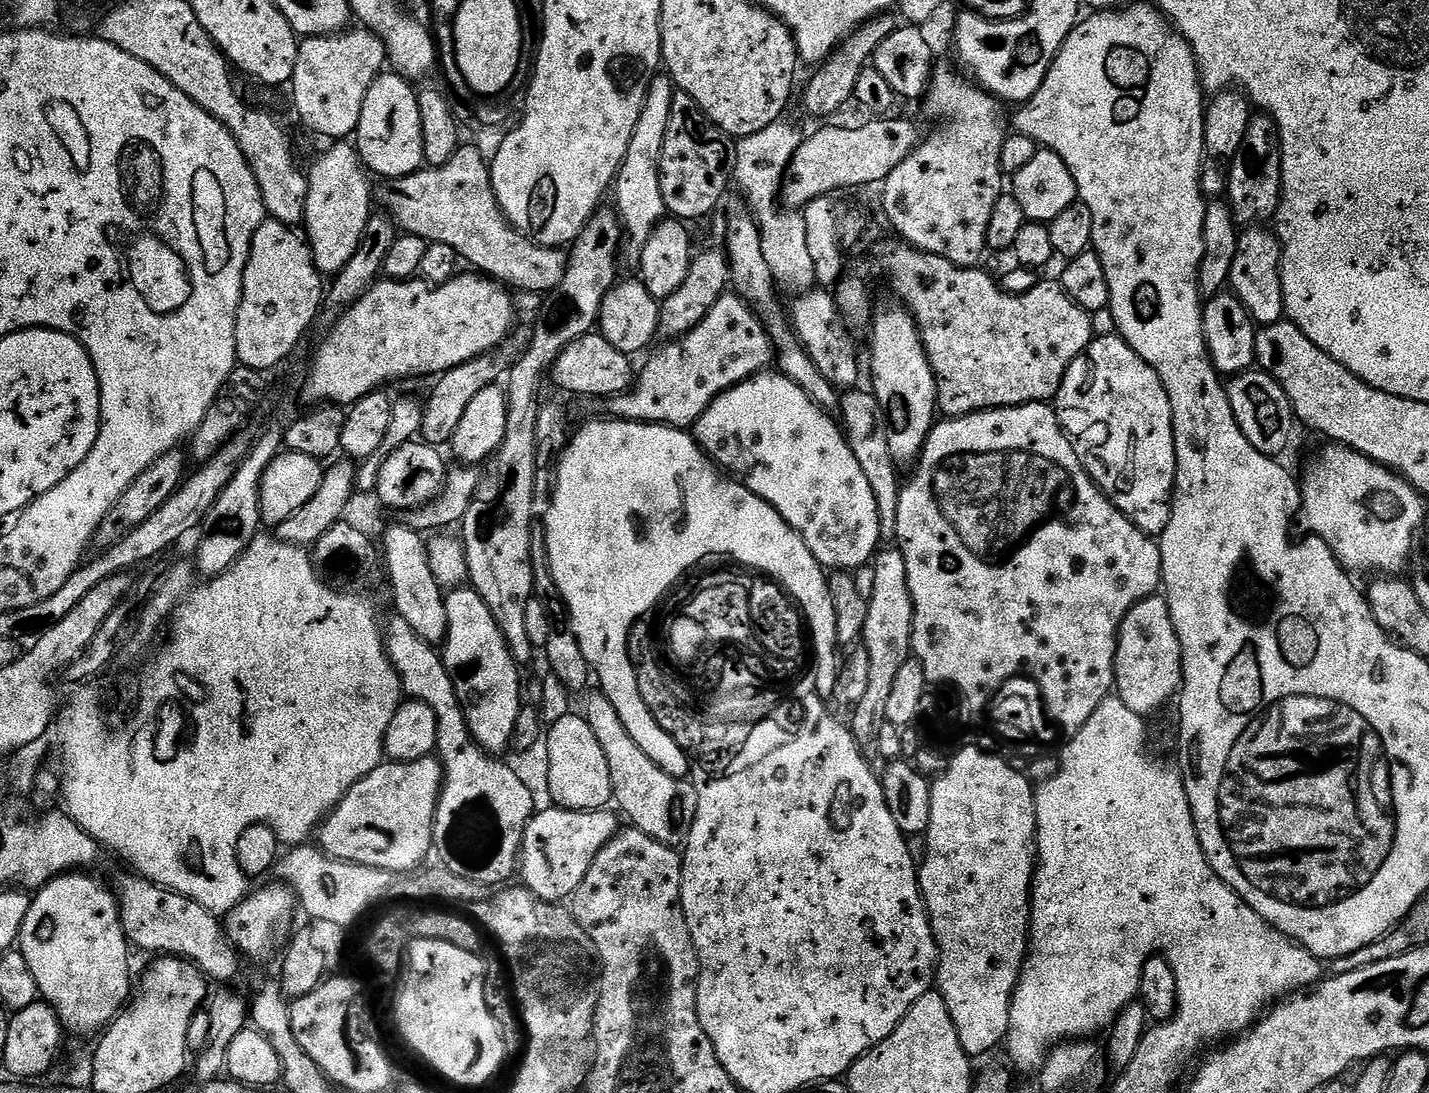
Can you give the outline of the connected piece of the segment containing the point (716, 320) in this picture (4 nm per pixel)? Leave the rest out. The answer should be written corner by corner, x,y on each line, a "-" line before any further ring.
725,294
720,297
720,300
715,304
710,312
706,314
698,326
694,326
687,332
684,336
679,338
669,339
664,342
664,345
649,358
644,364
644,369
639,369
638,375
635,377
634,383
631,388
626,392
620,393
618,396
611,397
607,401
609,417
615,418
617,420
633,420
639,424
667,424
670,428
683,428
685,430
691,429
698,422
698,418
702,418
702,414
710,406
710,402
714,402
714,398
718,398
726,390
730,390
734,385
742,383
744,380
748,380
751,376
755,376
757,372
763,372
773,363
774,360
774,349
772,346
772,341
768,338
768,333
760,319
756,315
755,311
746,303
746,301
735,294

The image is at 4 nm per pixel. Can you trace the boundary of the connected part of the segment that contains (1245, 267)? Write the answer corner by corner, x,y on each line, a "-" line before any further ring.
1248,226
1239,233
1232,269
1228,275
1231,291
1244,303
1257,325
1279,324
1284,311
1284,295
1280,281
1280,241
1275,231
1264,226

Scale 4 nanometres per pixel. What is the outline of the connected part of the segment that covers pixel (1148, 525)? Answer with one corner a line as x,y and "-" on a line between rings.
1118,334
1097,335
1092,343
1084,349
1084,353
1078,358
1074,358
1072,365
1066,370
1066,374
1060,383
1060,388
1056,391
1054,397
1054,407
1056,409
1056,417
1060,420
1060,427
1063,428
1065,433
1074,441
1076,452
1080,456
1080,461
1084,464
1088,475
1092,477
1092,481
1094,481
1095,484
1099,486
1100,491
1104,493
1105,498
1107,498
1122,515
1132,520
1134,526
1138,526
1138,530
1142,530
1147,536
1153,538
1159,537
1160,533
1166,530
1166,526
1170,522
1170,514
1172,513
1172,494
1176,486
1176,447
1174,446
1170,398
1166,394
1166,390
1162,386
1158,374

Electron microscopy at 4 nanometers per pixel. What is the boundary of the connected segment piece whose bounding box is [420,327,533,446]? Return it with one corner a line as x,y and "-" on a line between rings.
517,327
509,335
508,339
499,348
482,354
462,366
453,368
451,372
445,372
435,381
436,389
432,392
432,397
424,404
424,417
420,427
420,436
423,443
433,446
444,446
451,441
453,434
458,430
458,422
462,422
462,414
466,414
466,406
482,390
493,387
496,380
505,375
508,369
520,359
520,355
530,346
533,329

